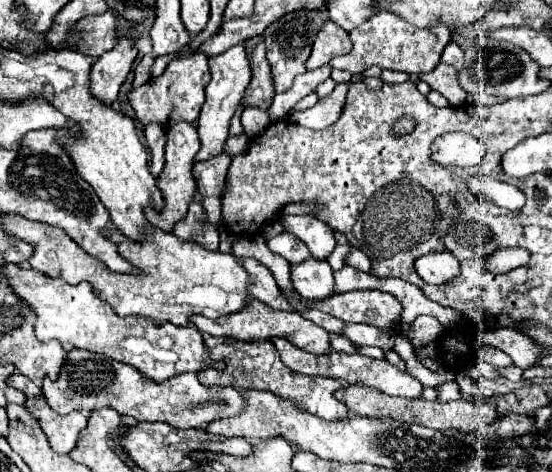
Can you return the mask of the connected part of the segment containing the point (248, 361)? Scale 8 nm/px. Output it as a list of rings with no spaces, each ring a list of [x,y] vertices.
[[[203,333],[203,341],[207,347],[207,353],[213,361],[225,361],[225,371],[215,371],[207,369],[201,371],[197,377],[203,385],[231,385],[237,389],[257,389],[257,391],[271,391],[273,395],[293,401],[301,411],[309,411],[321,419],[327,421],[337,421],[349,417],[349,409],[335,399],[335,391],[341,389],[341,383],[331,377],[311,377],[311,375],[301,375],[285,367],[277,355],[277,349],[273,347],[271,341],[265,343],[241,343],[235,339],[227,337],[213,337],[209,333]]]

